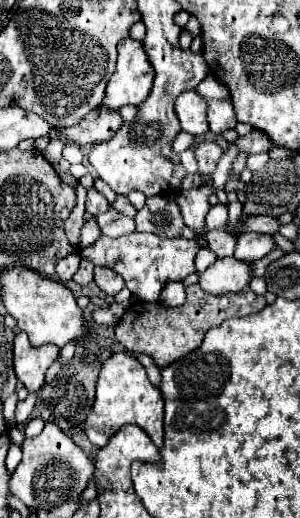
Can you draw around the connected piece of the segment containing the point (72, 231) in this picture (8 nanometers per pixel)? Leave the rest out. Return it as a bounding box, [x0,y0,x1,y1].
[64,183,87,248]

